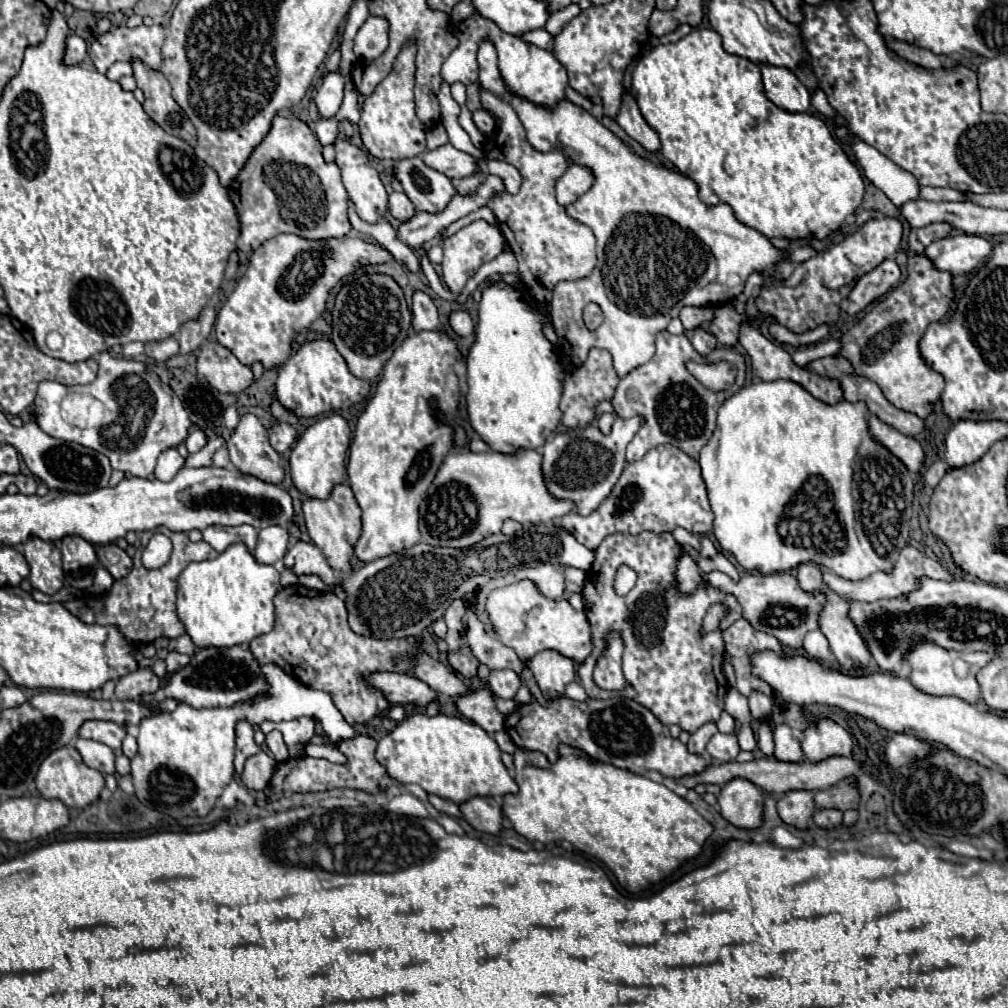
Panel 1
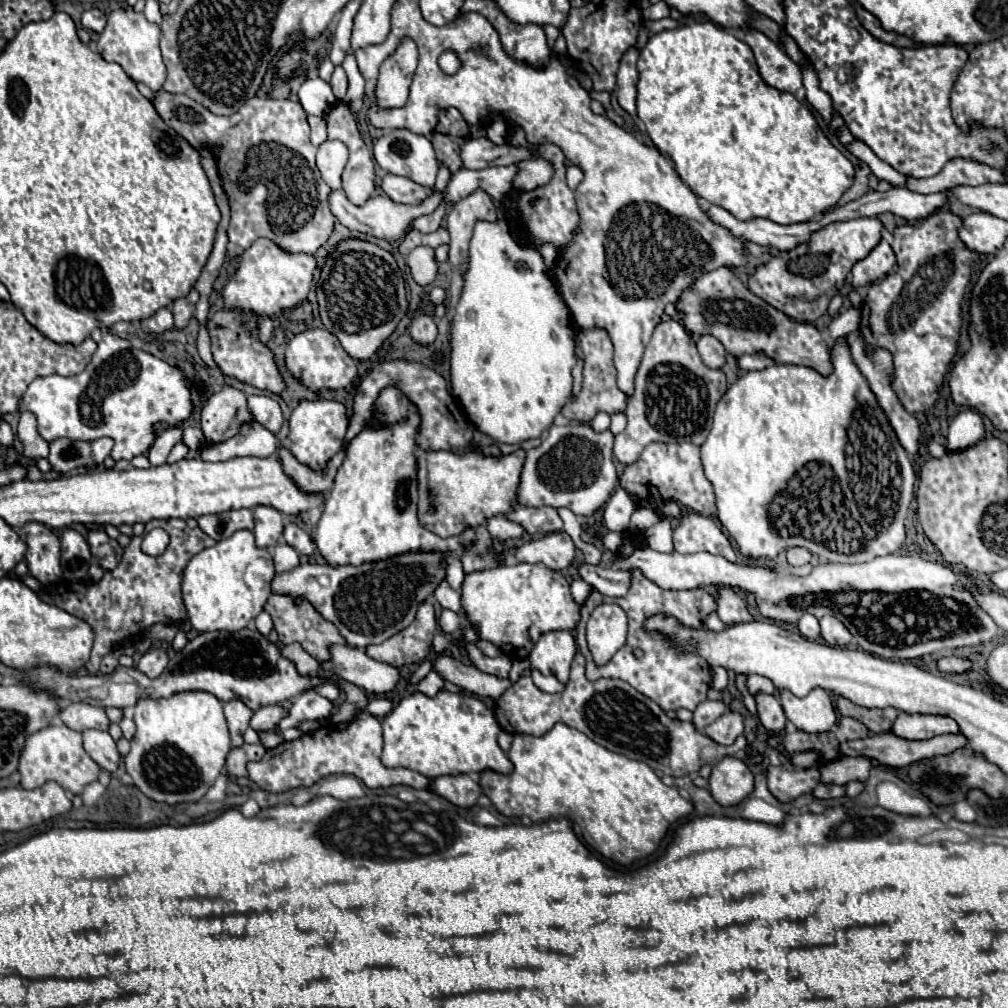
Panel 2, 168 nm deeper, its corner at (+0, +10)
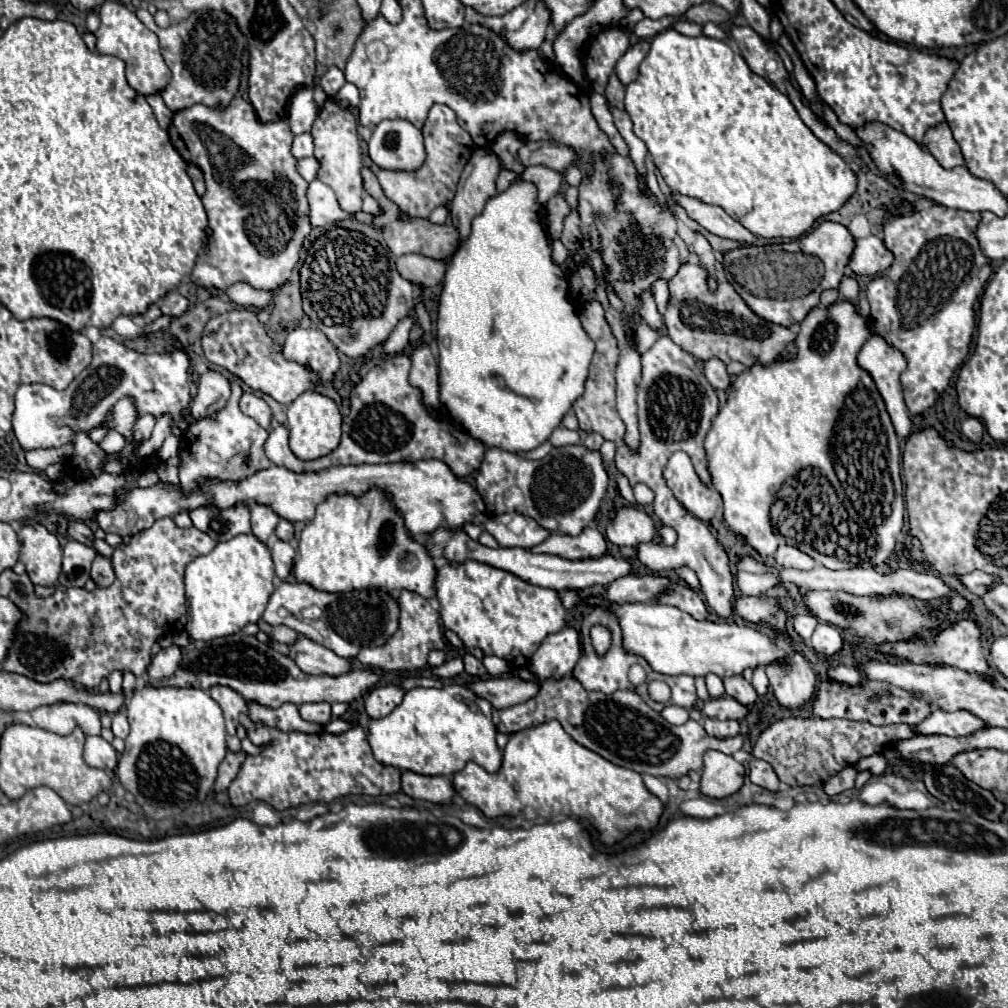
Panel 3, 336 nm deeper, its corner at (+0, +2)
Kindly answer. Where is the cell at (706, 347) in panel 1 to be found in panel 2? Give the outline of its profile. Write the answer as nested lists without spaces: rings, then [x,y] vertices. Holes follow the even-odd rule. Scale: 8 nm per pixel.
[[[703,334],[697,340],[697,350],[701,354],[701,360],[709,366],[709,368],[721,368],[725,364],[725,348],[721,346],[721,342],[711,336],[711,334]]]

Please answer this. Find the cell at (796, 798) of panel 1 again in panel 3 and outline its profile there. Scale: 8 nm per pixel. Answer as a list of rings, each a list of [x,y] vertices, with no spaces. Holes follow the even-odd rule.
[[[757,758],[749,760],[749,780],[771,792],[779,790],[779,778],[777,774],[773,774],[773,768],[767,762],[761,762]]]

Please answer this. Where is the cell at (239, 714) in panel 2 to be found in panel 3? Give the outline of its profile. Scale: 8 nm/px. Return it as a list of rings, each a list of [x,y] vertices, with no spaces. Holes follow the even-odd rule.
[[[211,686],[209,688],[209,696],[221,706],[223,714],[225,714],[225,726],[229,734],[235,734],[235,728],[239,726],[237,718],[241,712],[247,712],[247,702],[241,694],[237,694],[233,688],[229,686]]]

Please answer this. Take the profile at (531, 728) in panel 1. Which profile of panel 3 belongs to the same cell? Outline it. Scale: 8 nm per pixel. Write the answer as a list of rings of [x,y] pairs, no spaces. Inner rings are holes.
[[[565,676],[561,680],[545,680],[537,698],[531,698],[529,702],[505,710],[493,710],[493,724],[499,732],[505,734],[513,734],[517,730],[523,730],[525,726],[535,726],[547,720],[559,720],[565,732],[575,742],[597,752],[605,760],[651,776],[679,778],[689,770],[701,768],[705,750],[733,754],[743,746],[741,734],[731,738],[715,738],[709,736],[703,726],[691,718],[681,726],[669,724],[633,690],[613,692],[609,696],[603,692],[589,692],[577,678],[571,676]]]

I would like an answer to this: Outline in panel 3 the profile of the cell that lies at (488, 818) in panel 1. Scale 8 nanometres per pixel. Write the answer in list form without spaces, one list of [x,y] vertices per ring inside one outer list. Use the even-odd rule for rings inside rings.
[[[409,770],[401,772],[401,790],[419,800],[429,800],[435,804],[449,804],[455,794],[453,784],[445,776],[423,776]]]

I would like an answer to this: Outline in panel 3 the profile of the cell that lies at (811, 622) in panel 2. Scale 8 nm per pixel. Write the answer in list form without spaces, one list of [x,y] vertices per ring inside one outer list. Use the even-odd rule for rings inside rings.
[[[797,614],[795,620],[793,620],[793,626],[795,626],[797,634],[799,634],[805,642],[809,642],[809,638],[811,638],[811,634],[813,634],[813,630],[815,630],[817,624],[819,624],[819,620],[817,620],[813,614]]]

